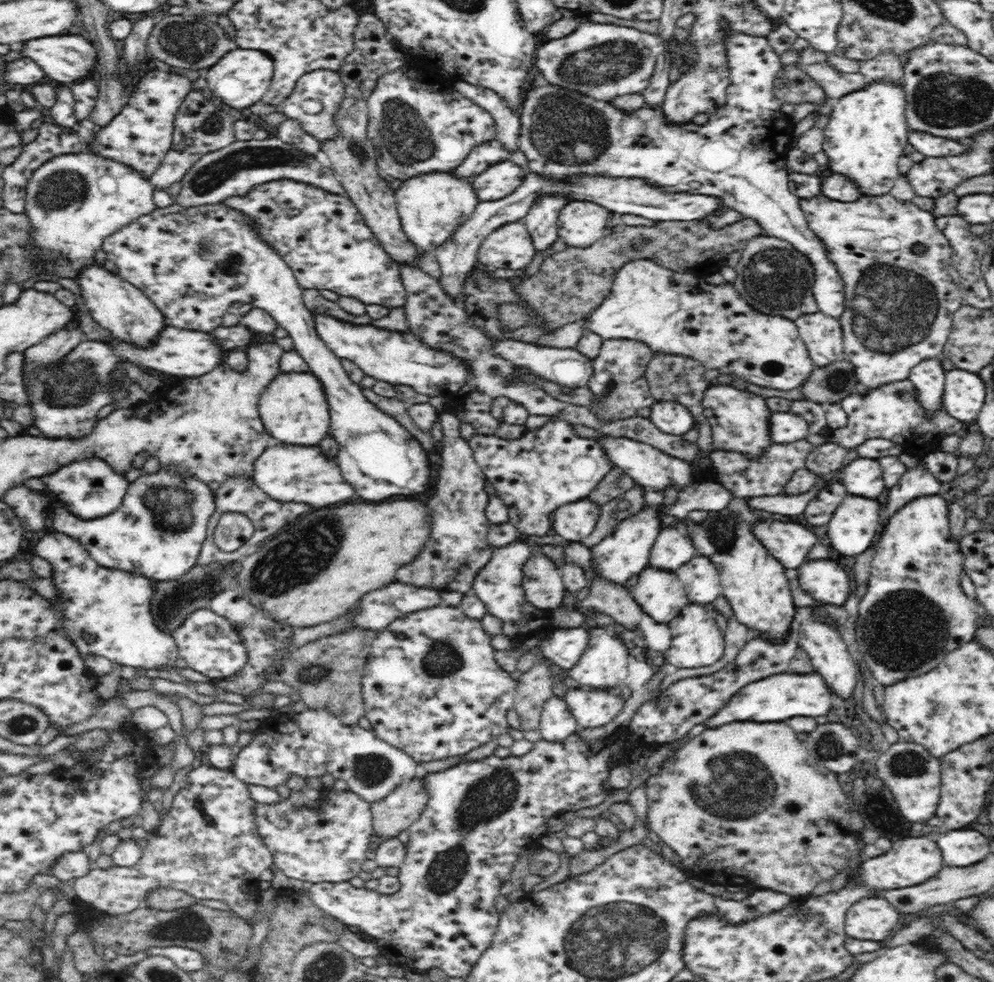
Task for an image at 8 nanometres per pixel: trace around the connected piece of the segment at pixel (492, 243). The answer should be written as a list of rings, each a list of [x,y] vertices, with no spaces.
[[[523,221],[509,222],[486,237],[477,260],[492,269],[524,270],[535,254],[532,238]]]

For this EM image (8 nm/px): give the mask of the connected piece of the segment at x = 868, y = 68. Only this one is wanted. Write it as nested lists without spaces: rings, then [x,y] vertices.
[[[884,51],[874,58],[863,61],[856,71],[871,81],[882,79],[900,86],[904,84],[903,64],[898,59],[898,55],[892,51]]]

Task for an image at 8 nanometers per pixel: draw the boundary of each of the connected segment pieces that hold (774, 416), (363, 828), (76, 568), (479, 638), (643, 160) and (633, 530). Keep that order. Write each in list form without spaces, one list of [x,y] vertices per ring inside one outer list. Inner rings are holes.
[[[790,411],[773,412],[769,418],[769,435],[776,444],[790,444],[809,435],[808,423]]]
[[[308,787],[302,792],[292,790],[289,798],[281,798],[278,803],[256,803],[254,819],[258,825],[258,834],[272,853],[273,862],[286,877],[304,880],[304,882],[346,882],[358,877],[362,862],[366,859],[366,850],[373,835],[373,816],[371,806],[362,797],[350,790]]]
[[[58,531],[46,534],[34,545],[36,554],[52,565],[52,580],[61,594],[61,598],[52,604],[83,660],[87,655],[100,655],[112,663],[143,672],[175,667],[179,658],[176,641],[156,627],[150,609],[154,581],[142,574],[102,568],[78,539]],[[86,632],[96,640],[84,640]]]
[[[448,604],[398,616],[386,629],[378,632],[376,638],[371,642],[372,652],[368,656],[368,664],[366,664],[366,670],[364,670],[361,678],[364,716],[374,727],[373,732],[377,735],[377,738],[398,747],[419,763],[442,760],[442,758],[450,758],[450,756],[461,756],[471,752],[476,747],[482,747],[487,742],[496,741],[504,734],[509,734],[511,726],[508,724],[506,712],[514,706],[518,680],[514,680],[506,670],[503,670],[496,663],[495,650],[490,643],[492,639],[493,636],[486,633],[478,619],[470,619],[464,615],[459,607]]]
[[[726,27],[723,34],[730,81],[727,86],[727,104],[710,115],[704,125],[692,122],[672,125],[670,121],[666,121],[663,107],[648,107],[645,104],[637,112],[628,114],[611,103],[596,102],[594,98],[576,92],[562,92],[562,88],[558,88],[559,85],[556,84],[533,87],[529,82],[523,93],[525,102],[519,116],[521,132],[518,142],[518,147],[527,157],[527,169],[551,180],[566,180],[572,176],[644,178],[651,185],[668,193],[705,194],[719,198],[725,209],[737,210],[743,217],[758,221],[758,225],[762,227],[762,235],[784,240],[797,252],[806,255],[814,267],[812,294],[819,311],[840,319],[845,308],[843,280],[829,259],[826,247],[816,233],[810,230],[801,207],[801,198],[789,189],[786,159],[792,149],[791,141],[796,123],[792,116],[782,112],[781,103],[773,93],[774,77],[783,66],[780,55],[772,49],[767,37],[762,35],[750,35],[734,31],[730,27]]]
[[[645,505],[642,510],[632,514],[630,518],[622,520],[612,534],[605,536],[598,544],[591,548],[591,567],[599,576],[612,583],[624,585],[632,576],[640,574],[649,565],[652,545],[661,531],[660,514],[656,506]]]

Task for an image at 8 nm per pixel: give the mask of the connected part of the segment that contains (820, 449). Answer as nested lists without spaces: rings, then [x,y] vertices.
[[[827,441],[810,451],[805,462],[805,467],[817,475],[838,470],[850,458],[850,451],[844,445]]]

